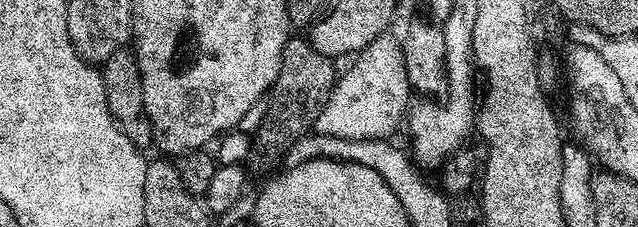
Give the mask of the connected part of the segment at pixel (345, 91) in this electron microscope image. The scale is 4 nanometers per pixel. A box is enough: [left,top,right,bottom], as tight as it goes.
[311,33,411,141]

